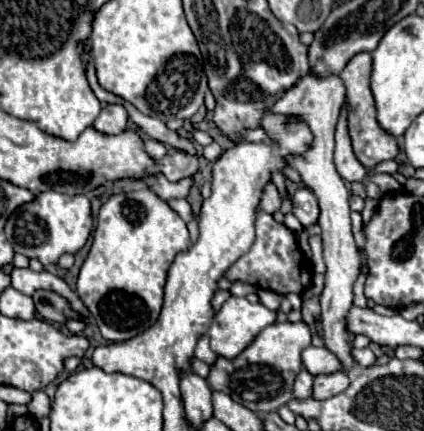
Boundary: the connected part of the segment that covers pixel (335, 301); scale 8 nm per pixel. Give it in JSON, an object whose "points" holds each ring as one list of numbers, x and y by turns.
{"points":[[306,75,296,83,296,87,288,89,270,109,270,113,286,115,286,117,298,117,304,121,312,131,312,143,310,147,300,155,288,155,286,163,294,167,302,183,312,189,320,203,320,219,318,225,322,227,322,241,324,241,324,261,326,261,326,283,324,291,320,295,322,305,322,339,324,347,332,351,344,373,350,373,354,359,352,359,352,343,350,343,350,331,348,323,348,307,352,307,354,299,354,281,360,273,360,253,354,243,352,225,350,225,350,207,348,207,348,189,344,181,340,179,336,167,334,167,334,133,336,133,336,119,340,117,340,107,344,105,346,89,338,75,330,75,326,79,316,79,314,75]]}

